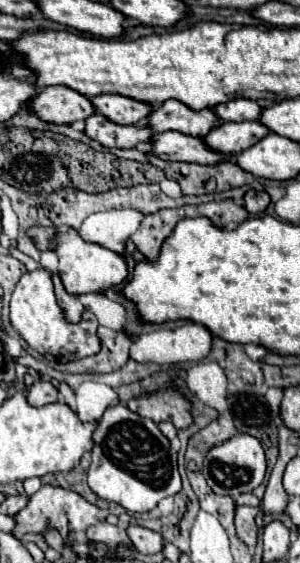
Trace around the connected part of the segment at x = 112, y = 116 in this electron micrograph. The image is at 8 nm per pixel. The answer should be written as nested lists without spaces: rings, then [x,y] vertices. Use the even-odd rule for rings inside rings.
[[[101,94],[91,98],[93,108],[103,114],[107,120],[115,124],[129,126],[137,120],[143,120],[153,106],[145,106],[145,102],[133,102],[133,98],[121,98],[119,94]]]

